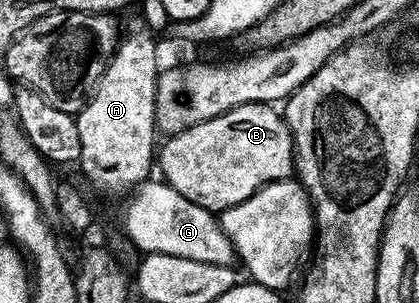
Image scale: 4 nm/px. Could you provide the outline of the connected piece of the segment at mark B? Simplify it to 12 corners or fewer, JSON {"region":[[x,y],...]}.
{"region":[[251,102],[169,135],[169,186],[219,214],[291,177],[283,115]]}

